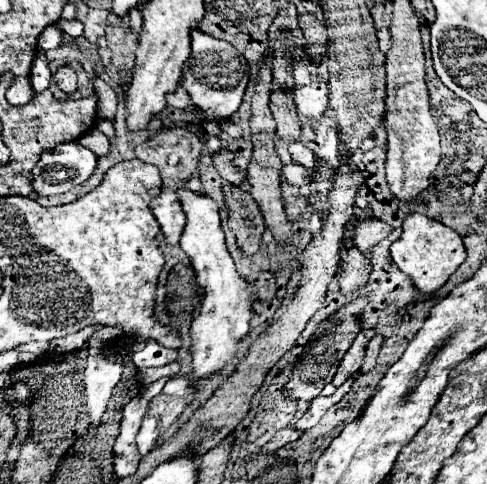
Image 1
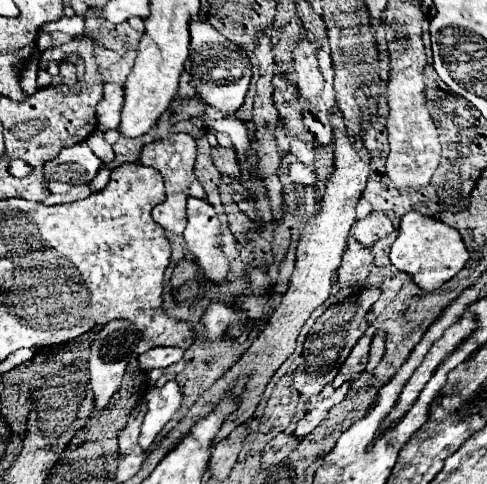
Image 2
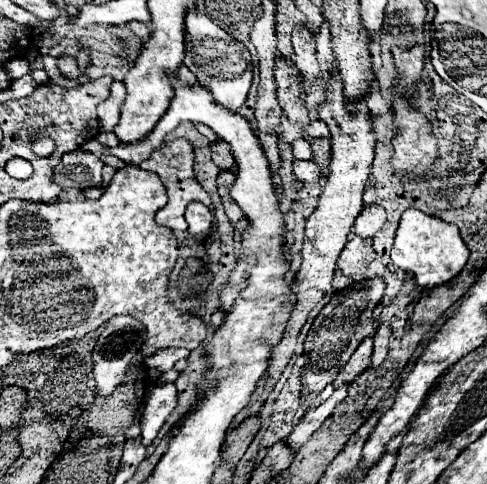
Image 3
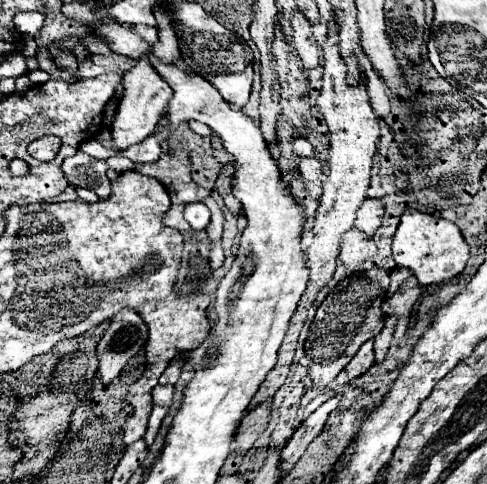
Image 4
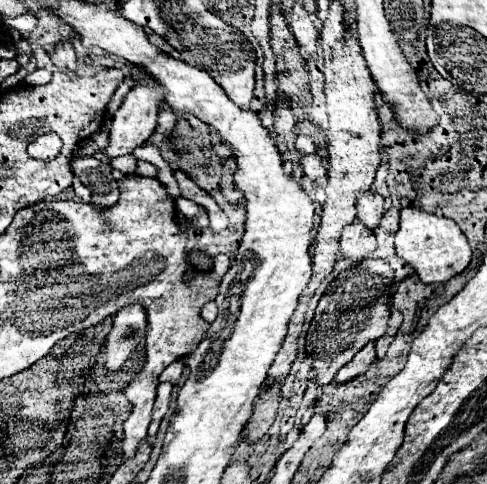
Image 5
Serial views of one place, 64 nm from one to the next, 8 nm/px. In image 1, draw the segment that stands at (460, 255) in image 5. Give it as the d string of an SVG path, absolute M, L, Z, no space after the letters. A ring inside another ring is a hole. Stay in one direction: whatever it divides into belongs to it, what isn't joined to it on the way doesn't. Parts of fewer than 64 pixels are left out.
M410 214L404 220L404 232L400 240L396 240L390 246L390 256L394 264L412 278L414 286L420 292L430 294L430 292L436 292L450 278L450 274L464 262L466 250L464 250L462 238L452 228L432 218L426 218L422 214Z

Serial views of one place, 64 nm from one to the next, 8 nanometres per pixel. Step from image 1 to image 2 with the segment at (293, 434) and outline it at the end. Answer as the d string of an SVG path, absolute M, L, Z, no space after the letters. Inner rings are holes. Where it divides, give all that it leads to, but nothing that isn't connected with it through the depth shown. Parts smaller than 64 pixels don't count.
M280 432L278 436L274 436L266 448L262 450L260 454L260 460L262 460L262 468L268 468L272 464L280 464L286 460L286 456L290 454L290 450L294 450L298 444L298 438L292 436L292 434L286 434L286 432Z

